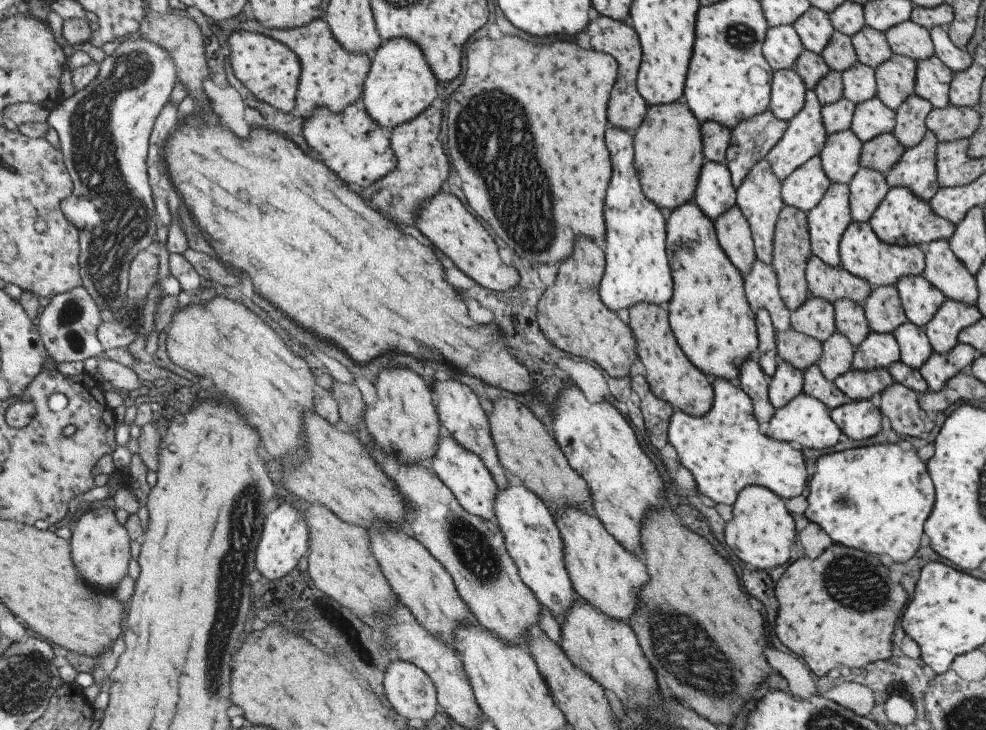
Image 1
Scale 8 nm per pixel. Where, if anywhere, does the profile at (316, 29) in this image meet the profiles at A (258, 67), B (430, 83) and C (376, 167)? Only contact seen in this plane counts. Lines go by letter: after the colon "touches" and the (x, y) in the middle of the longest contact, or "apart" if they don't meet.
A: touches (290, 51)
B: touches (364, 78)
C: touches (329, 109)

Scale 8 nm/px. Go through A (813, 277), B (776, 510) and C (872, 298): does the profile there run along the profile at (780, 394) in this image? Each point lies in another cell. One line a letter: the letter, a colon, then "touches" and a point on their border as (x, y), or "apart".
A: apart
B: apart
C: apart

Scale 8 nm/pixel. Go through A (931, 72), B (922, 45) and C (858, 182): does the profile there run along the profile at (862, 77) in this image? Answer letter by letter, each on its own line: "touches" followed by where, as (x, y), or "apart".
A: apart
B: apart
C: apart

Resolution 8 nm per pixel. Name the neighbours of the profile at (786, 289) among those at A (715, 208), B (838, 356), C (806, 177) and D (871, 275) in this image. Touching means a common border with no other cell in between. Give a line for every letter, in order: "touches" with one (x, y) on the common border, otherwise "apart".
A: apart
B: apart
C: touches (795, 207)
D: apart

